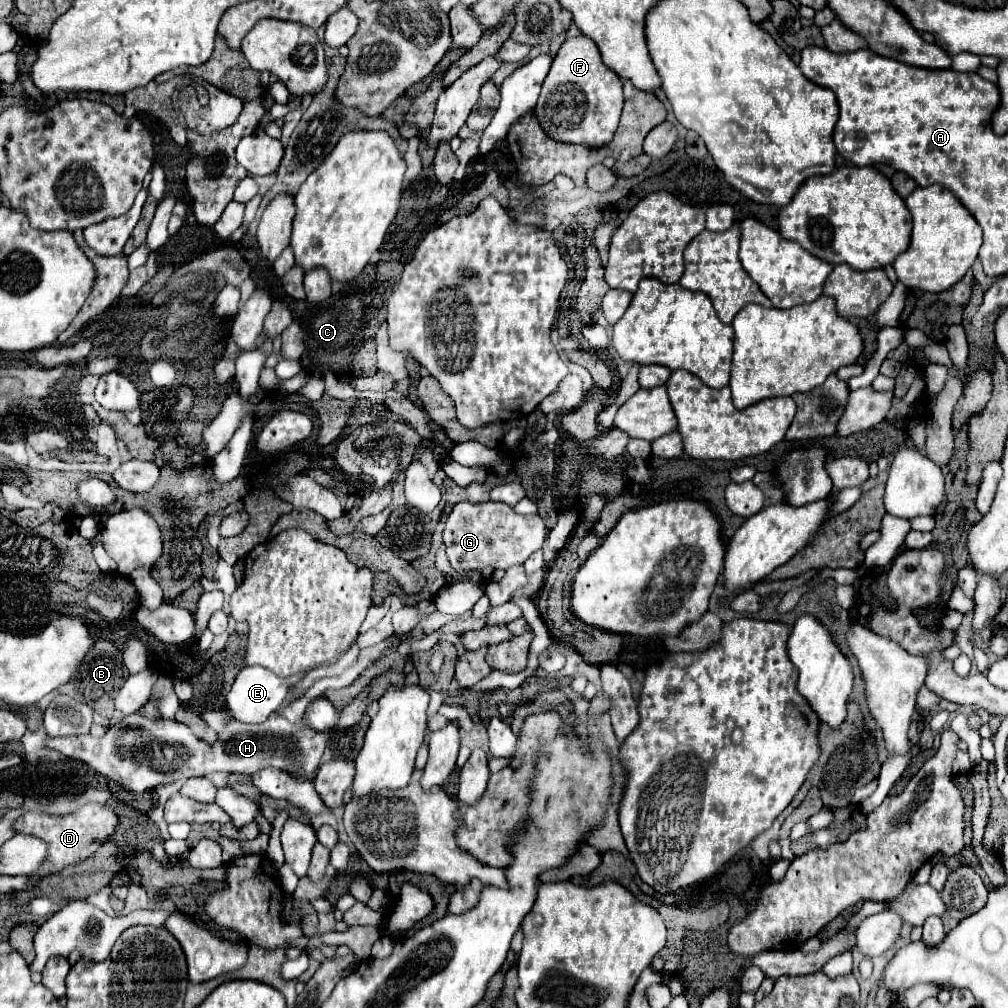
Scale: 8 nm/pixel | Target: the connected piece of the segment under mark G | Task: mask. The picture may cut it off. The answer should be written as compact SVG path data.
M457 503L445 523L443 539L451 567L457 571L481 571L481 569L509 569L523 565L535 551L543 547L547 537L545 521L539 515L517 515L513 507L505 503Z

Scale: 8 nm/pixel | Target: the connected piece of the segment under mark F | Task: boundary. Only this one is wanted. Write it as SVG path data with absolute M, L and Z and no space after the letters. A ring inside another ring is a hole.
M585 35L569 37L553 59L535 107L535 117L541 129L559 143L603 147L611 143L619 127L621 109L621 77L601 61L599 49L593 41L589 41Z

